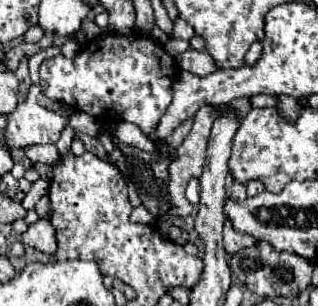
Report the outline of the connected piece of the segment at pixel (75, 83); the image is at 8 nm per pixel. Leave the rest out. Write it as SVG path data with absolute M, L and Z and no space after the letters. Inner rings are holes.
M104 34L102 38L92 40L88 46L84 46L74 58L56 56L44 60L40 66L40 86L50 100L64 102L74 110L82 110L102 124L128 120L138 124L143 134L149 136L166 112L166 108L170 106L174 74L176 60L166 52L164 46L160 46L152 38L142 34Z

